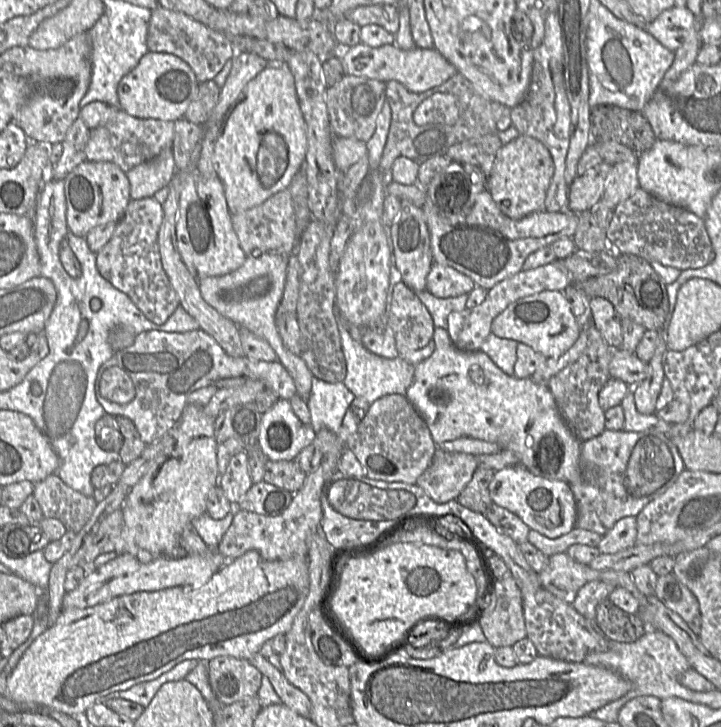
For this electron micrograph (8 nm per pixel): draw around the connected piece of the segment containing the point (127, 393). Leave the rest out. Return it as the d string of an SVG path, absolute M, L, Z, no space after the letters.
M111 366L104 371L98 389L101 396L117 404L131 402L136 393L129 375L117 366Z

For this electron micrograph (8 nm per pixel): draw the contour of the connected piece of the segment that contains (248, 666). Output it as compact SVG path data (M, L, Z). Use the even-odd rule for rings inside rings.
M217 656L208 666L210 686L224 706L257 695L263 674L249 660Z

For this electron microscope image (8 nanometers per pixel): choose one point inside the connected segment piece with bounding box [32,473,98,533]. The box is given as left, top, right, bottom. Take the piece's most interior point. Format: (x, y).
(57, 500)

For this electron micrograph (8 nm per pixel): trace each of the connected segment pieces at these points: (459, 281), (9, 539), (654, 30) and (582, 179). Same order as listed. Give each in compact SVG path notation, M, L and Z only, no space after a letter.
M436 262L432 264L426 279L426 291L438 298L468 295L475 287L470 277Z
M8 524L1 527L1 548L8 557L24 557L43 550L49 542L49 537L39 524Z
M677 6L665 10L651 23L644 24L645 30L672 52L683 45L696 26L696 16L686 7Z
M602 162L582 176L577 176L568 186L567 210L575 214L592 210L604 193L604 183L612 165Z

